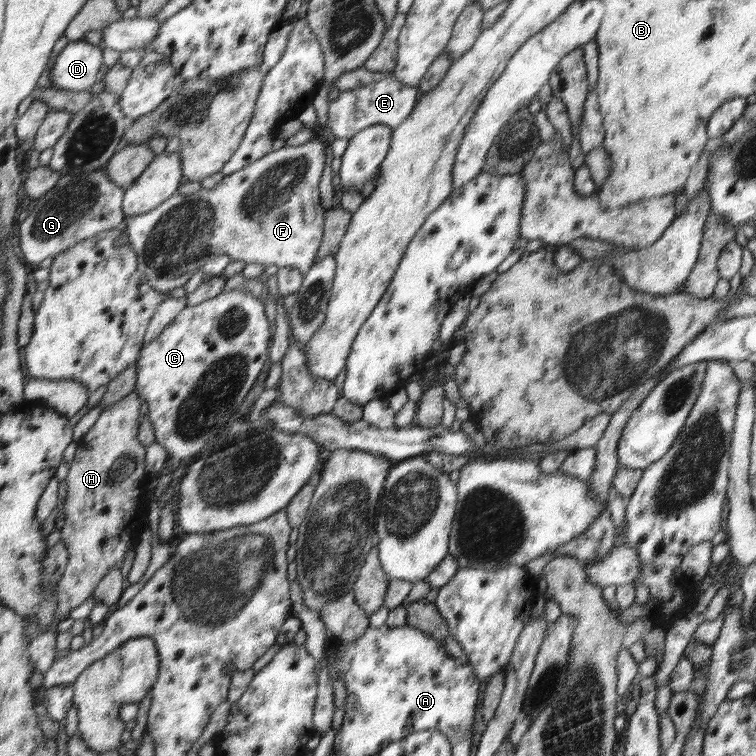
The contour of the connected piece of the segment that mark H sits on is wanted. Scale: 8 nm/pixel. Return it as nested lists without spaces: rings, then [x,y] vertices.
[[[134,391],[130,396],[118,402],[118,404],[108,407],[98,419],[98,424],[94,426],[93,430],[80,442],[80,446],[77,448],[77,455],[75,456],[67,479],[69,483],[69,492],[66,499],[65,513],[67,514],[68,521],[67,525],[62,530],[62,540],[68,543],[71,558],[68,569],[59,584],[59,594],[57,594],[59,598],[59,610],[57,610],[56,624],[62,622],[62,620],[66,620],[78,606],[82,606],[90,596],[93,596],[94,590],[98,588],[98,584],[100,584],[100,582],[104,580],[104,577],[108,576],[114,568],[116,568],[116,570],[122,570],[128,550],[137,552],[137,548],[140,546],[141,540],[143,539],[143,532],[149,527],[148,516],[150,516],[150,502],[156,500],[155,496],[152,495],[152,490],[150,490],[150,484],[155,482],[157,478],[150,475],[148,470],[146,470],[146,452],[148,452],[148,450],[146,450],[147,448],[142,446],[142,442],[138,440],[140,436],[140,426],[142,425],[142,423],[140,424],[140,416],[146,413],[142,400],[143,398],[140,396],[140,393]]]

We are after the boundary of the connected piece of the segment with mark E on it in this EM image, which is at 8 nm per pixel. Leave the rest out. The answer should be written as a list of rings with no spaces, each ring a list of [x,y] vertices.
[[[388,76],[369,86],[340,92],[336,100],[329,103],[327,130],[333,138],[351,139],[357,132],[372,125],[386,125],[396,128],[414,110],[414,105],[418,100],[418,90],[418,87],[404,85],[392,76]]]

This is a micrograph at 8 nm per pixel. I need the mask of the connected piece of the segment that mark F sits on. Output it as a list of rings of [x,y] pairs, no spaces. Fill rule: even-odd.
[[[320,134],[300,146],[286,146],[265,154],[251,165],[224,177],[212,189],[203,188],[192,195],[177,193],[148,214],[127,217],[129,242],[139,254],[139,269],[156,290],[170,292],[185,287],[197,270],[215,254],[229,254],[234,261],[257,262],[264,266],[292,266],[304,276],[316,263],[323,242],[326,212],[318,192],[322,170],[326,168],[326,144]]]

